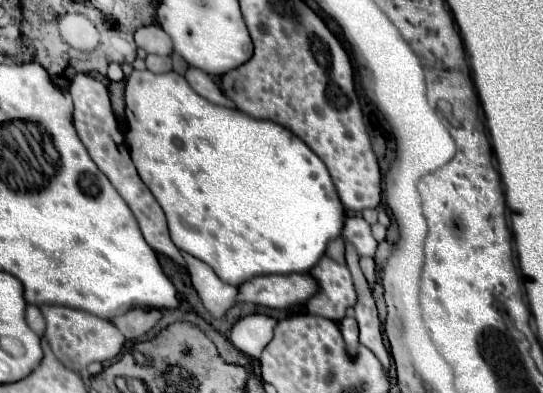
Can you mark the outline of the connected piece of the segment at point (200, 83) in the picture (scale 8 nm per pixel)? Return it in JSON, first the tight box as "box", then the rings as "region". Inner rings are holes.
{"box":[185,67,235,109],"region":[[[189,67],[187,73],[185,73],[185,79],[189,81],[189,85],[201,95],[205,97],[207,101],[215,103],[215,105],[225,105],[225,107],[231,107],[235,109],[235,103],[223,95],[223,91],[219,89],[219,85],[211,79],[211,75],[207,75],[205,71],[199,71],[195,67]]]}

